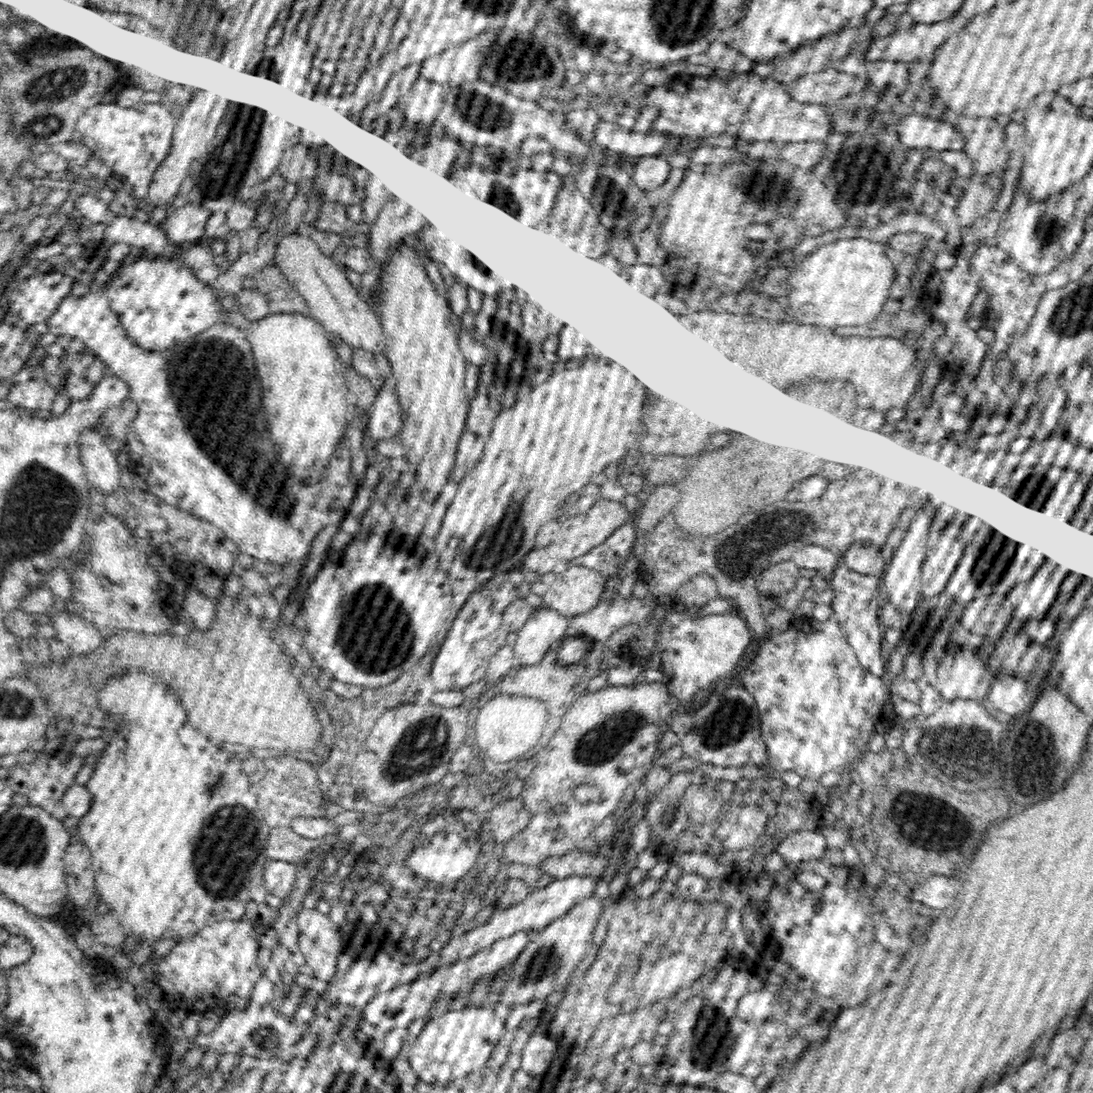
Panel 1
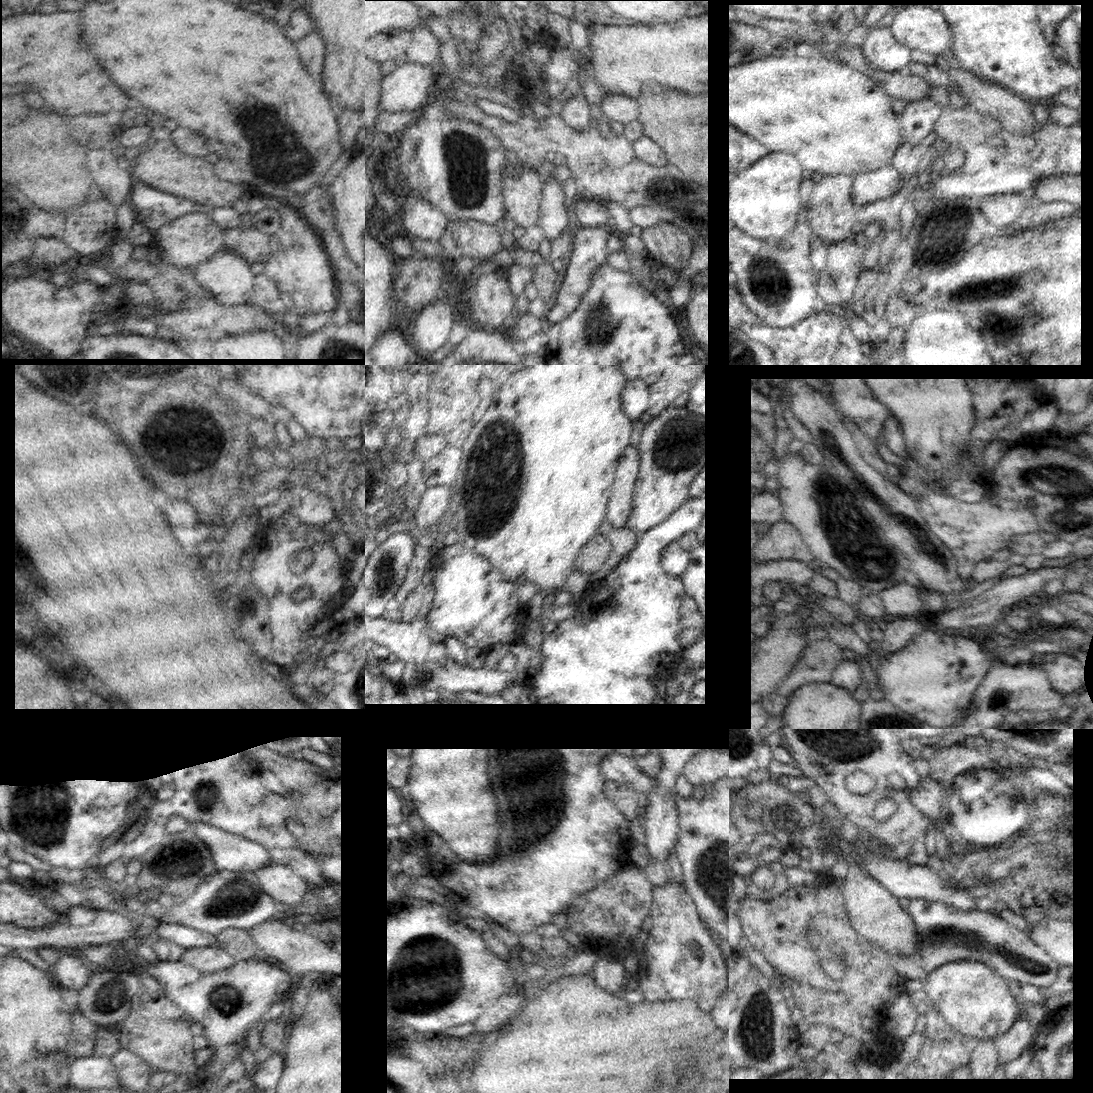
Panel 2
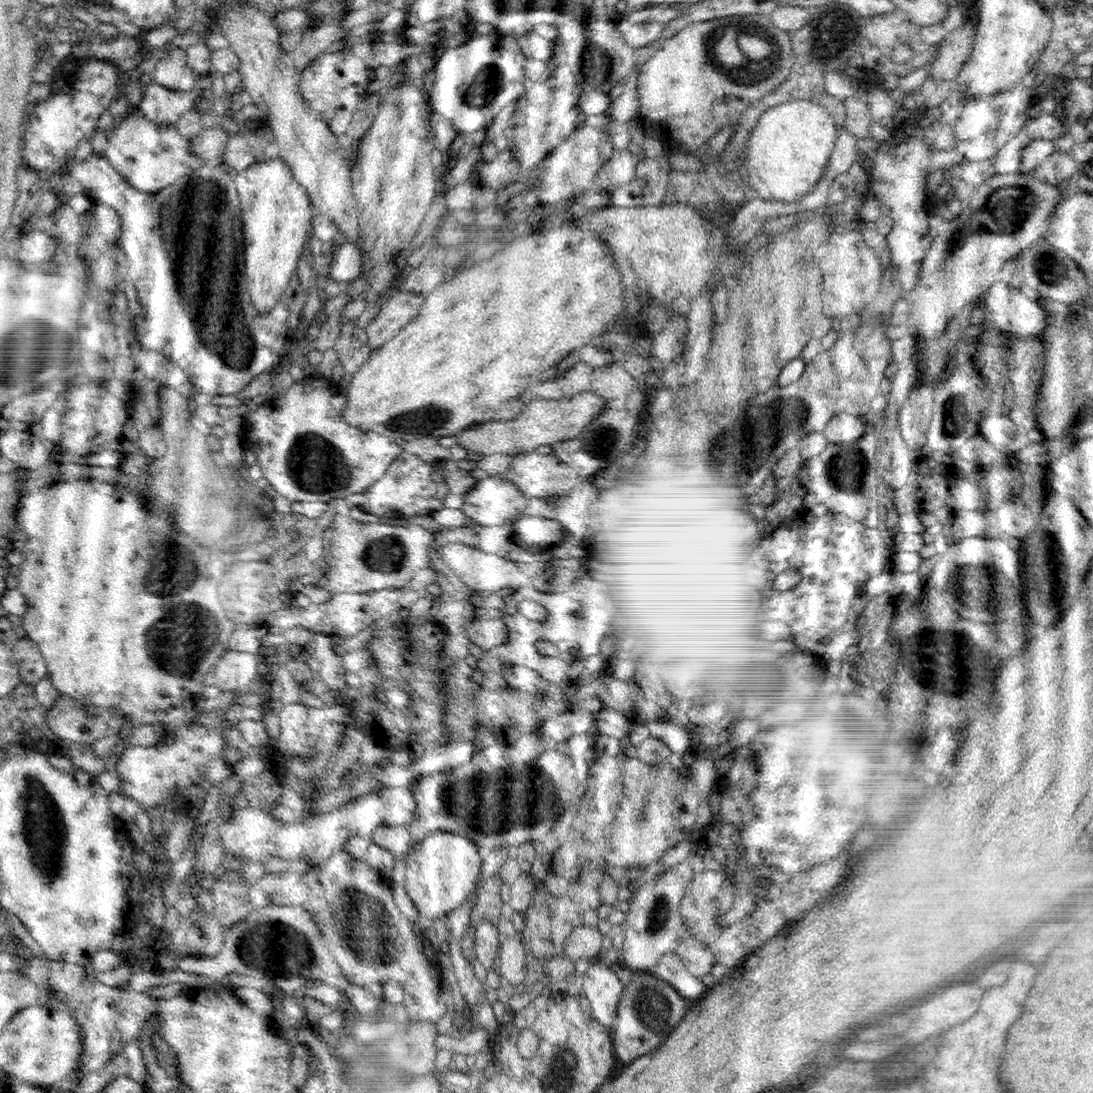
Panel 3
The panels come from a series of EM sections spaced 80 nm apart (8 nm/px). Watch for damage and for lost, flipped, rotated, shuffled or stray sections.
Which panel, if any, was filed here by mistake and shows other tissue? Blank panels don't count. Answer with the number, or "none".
none

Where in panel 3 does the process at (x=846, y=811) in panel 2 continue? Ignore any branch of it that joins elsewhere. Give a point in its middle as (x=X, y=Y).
(x=581, y=610)

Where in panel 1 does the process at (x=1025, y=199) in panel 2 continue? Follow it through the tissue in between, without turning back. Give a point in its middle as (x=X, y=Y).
(x=804, y=155)

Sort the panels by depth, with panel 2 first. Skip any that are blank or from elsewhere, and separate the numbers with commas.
2, 1, 3

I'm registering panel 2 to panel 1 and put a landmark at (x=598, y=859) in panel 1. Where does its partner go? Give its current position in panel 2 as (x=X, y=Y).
(x=847, y=843)

